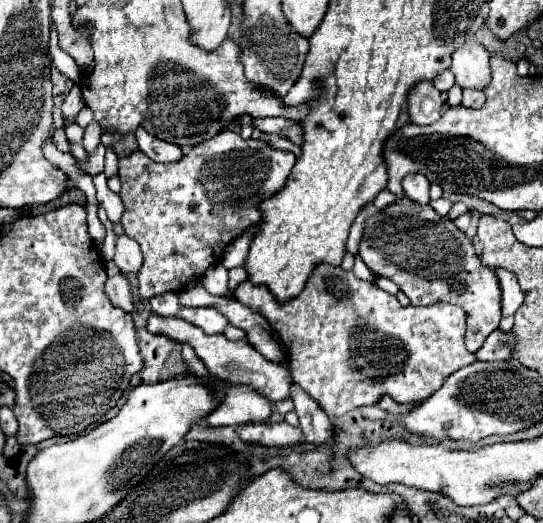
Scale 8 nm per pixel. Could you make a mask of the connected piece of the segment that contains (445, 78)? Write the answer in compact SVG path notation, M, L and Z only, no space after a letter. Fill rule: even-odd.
M447 69L447 71L443 71L441 75L437 75L437 79L433 81L433 85L435 85L441 93L447 93L447 91L455 85L455 75Z

